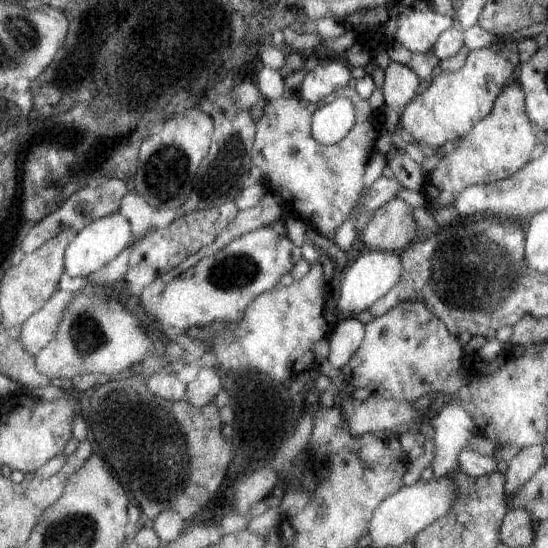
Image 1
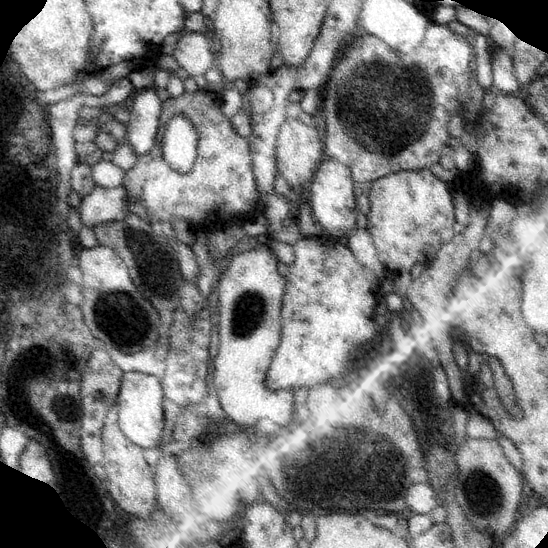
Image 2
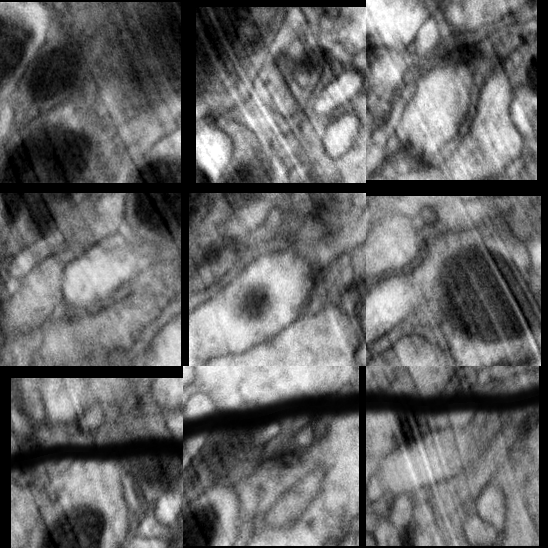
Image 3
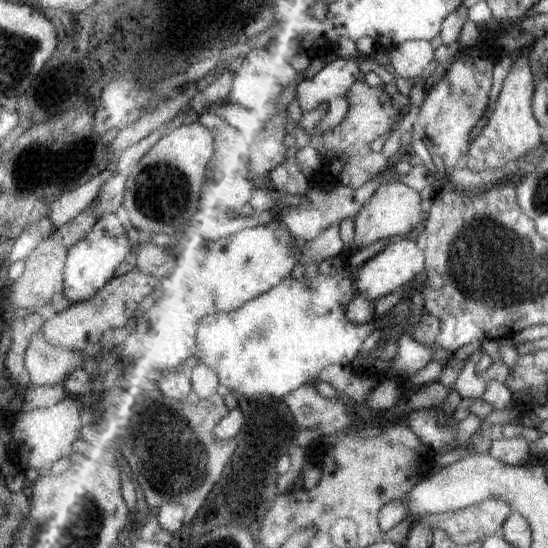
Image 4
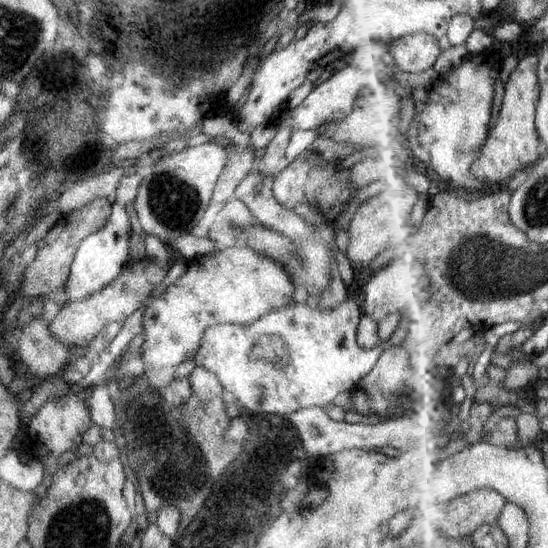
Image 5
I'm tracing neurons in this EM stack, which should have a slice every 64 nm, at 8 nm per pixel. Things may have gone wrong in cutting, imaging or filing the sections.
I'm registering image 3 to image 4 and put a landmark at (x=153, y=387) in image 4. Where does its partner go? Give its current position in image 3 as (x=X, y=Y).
(x=164, y=428)

